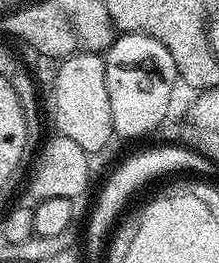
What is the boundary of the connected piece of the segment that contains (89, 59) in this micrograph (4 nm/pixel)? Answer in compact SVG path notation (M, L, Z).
M74 54L61 59L54 74L54 122L57 133L80 144L86 153L94 156L115 137L112 124L112 104L108 104L106 59L102 54Z

